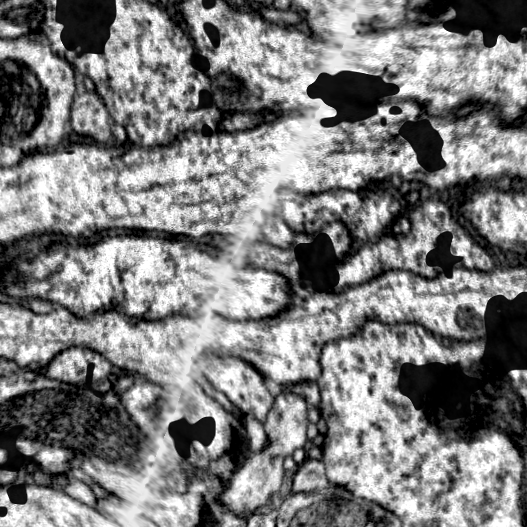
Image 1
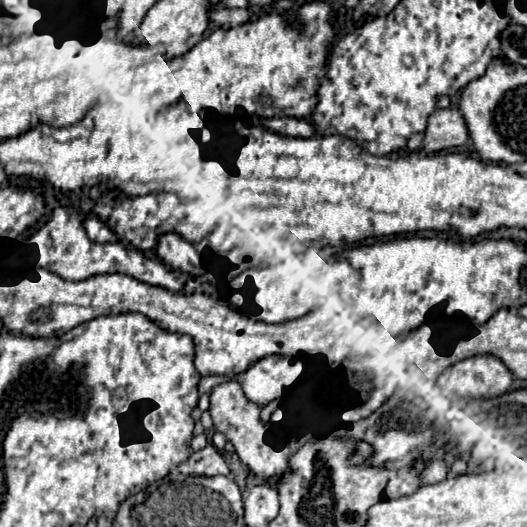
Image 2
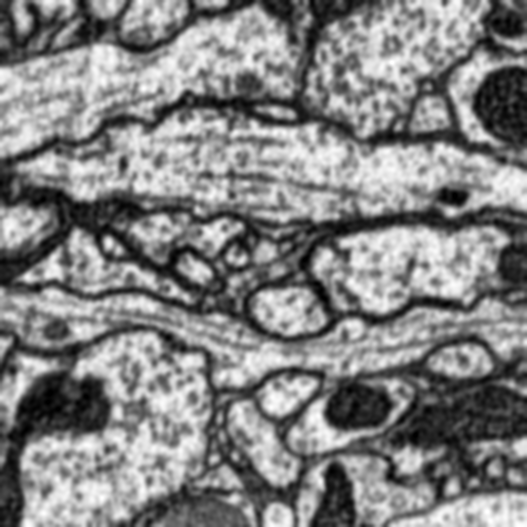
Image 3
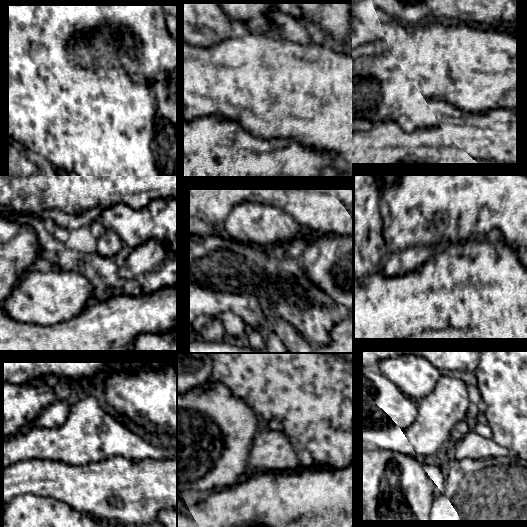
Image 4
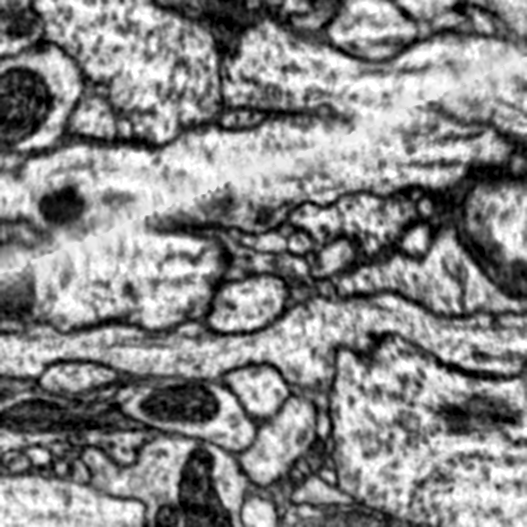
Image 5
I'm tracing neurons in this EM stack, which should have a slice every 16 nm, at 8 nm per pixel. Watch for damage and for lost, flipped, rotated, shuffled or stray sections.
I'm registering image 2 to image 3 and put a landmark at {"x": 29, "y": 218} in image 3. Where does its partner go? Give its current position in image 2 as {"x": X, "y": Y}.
{"x": 13, "y": 202}

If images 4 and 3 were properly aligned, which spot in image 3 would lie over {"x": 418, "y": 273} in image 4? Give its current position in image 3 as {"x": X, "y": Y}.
{"x": 265, "y": 124}

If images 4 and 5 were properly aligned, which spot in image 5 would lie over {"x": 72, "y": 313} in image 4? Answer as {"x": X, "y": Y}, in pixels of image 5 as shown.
{"x": 276, "y": 315}

